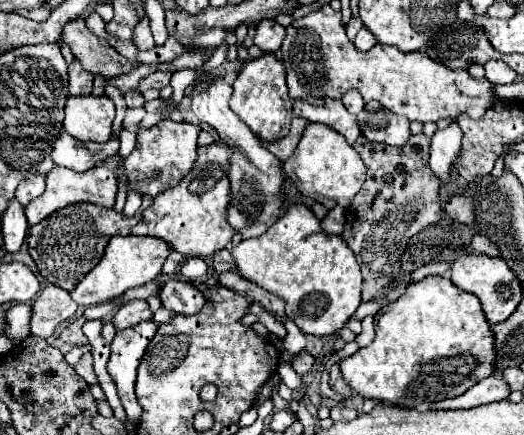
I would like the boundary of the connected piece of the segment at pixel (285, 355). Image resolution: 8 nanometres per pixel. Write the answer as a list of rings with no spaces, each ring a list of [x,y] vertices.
[[[285,319],[283,321],[283,325],[285,325],[285,329],[287,329],[287,337],[283,339],[283,351],[281,351],[281,363],[293,363],[293,359],[295,359],[295,355],[297,355],[297,351],[303,351],[305,349],[305,345],[307,345],[307,339],[305,339],[305,333],[299,329],[299,327],[295,327],[293,323],[289,323],[289,319]]]

